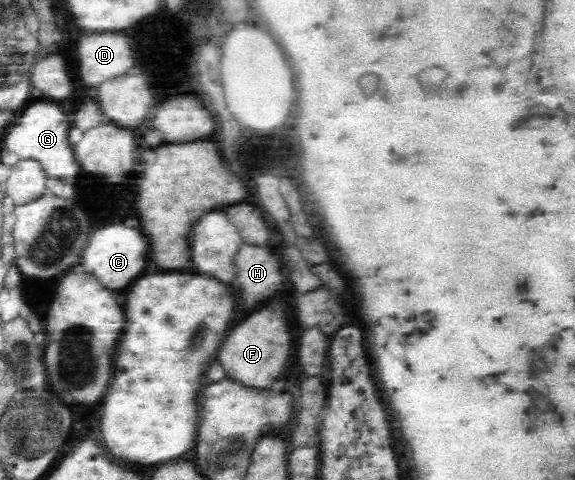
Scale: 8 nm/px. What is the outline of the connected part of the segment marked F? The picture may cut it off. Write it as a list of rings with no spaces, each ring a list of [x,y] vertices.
[[[276,303],[264,309],[254,309],[254,313],[246,321],[242,321],[240,325],[233,324],[234,329],[229,330],[216,355],[226,377],[252,389],[260,389],[260,391],[268,389],[282,375],[286,357],[290,355],[292,349],[290,341],[296,337],[296,335],[290,337],[290,331],[286,329],[289,324],[286,313]]]

